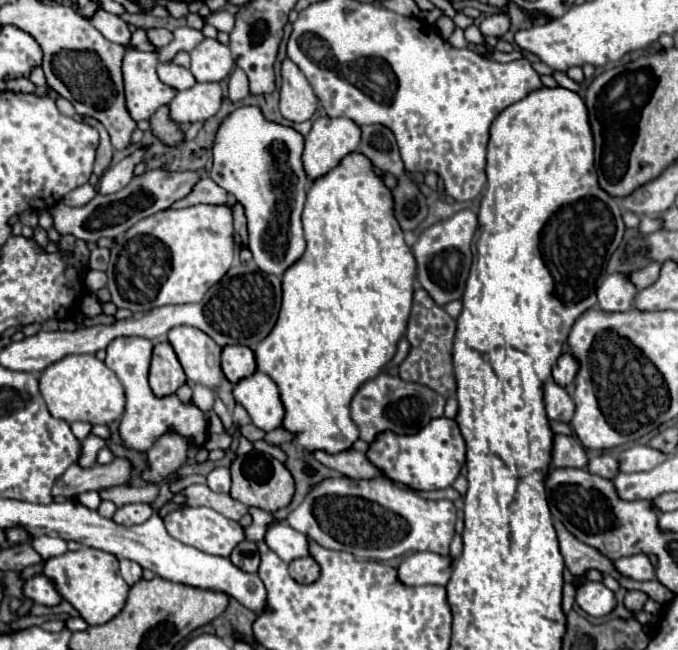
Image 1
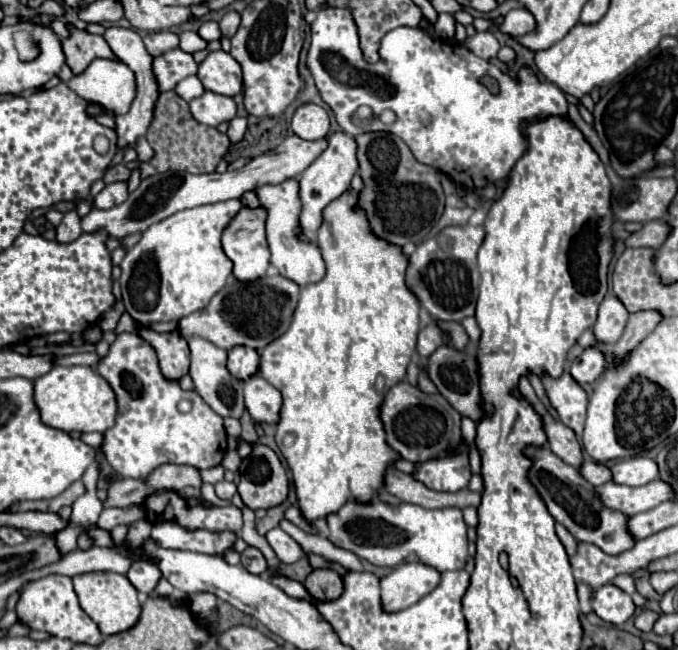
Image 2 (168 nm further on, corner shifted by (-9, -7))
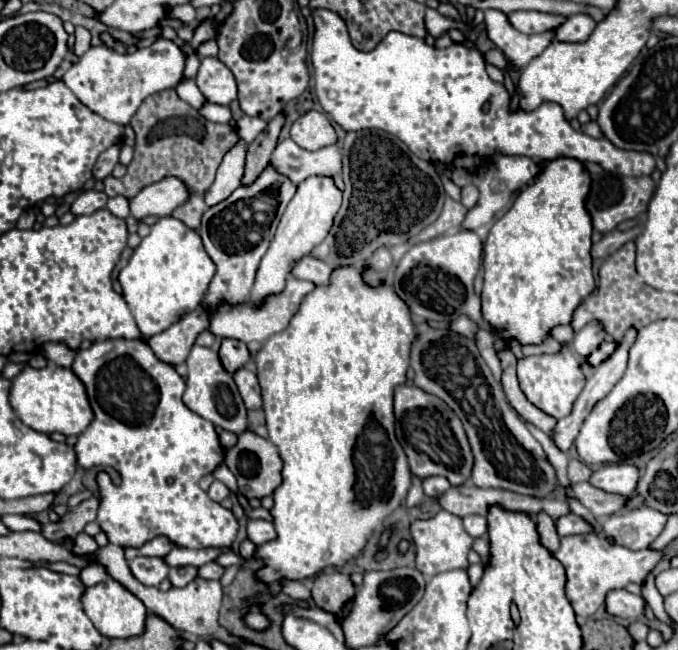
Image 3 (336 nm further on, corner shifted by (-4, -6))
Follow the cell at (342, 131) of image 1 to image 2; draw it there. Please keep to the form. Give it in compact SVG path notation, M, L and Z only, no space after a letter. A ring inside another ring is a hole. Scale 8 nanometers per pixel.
M331 133L327 137L329 145L327 149L299 175L299 195L303 201L303 211L301 211L301 227L303 227L303 239L311 239L315 235L315 231L321 225L321 213L327 207L327 203L331 203L333 199L337 199L349 185L351 179L357 171L357 141L353 137L349 137L347 133Z

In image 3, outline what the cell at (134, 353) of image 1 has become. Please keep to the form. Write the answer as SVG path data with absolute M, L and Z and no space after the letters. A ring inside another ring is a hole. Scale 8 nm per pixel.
M102 340L92 344L88 350L76 352L72 372L84 384L94 412L94 420L78 434L78 442L74 444L76 464L84 470L92 466L112 466L122 476L122 482L114 492L98 492L100 510L96 520L108 540L122 548L140 548L156 536L166 536L180 548L228 548L236 538L238 522L230 510L210 500L198 486L202 476L220 466L224 460L224 448L218 442L212 422L184 406L182 394L186 386L174 366L158 360L152 348L142 340ZM168 478L174 482L168 484Z

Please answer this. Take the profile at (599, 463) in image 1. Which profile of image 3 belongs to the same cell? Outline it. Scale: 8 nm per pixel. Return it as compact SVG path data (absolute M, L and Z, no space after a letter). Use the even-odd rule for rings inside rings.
M570 460L570 464L568 464L568 478L570 478L572 484L582 482L582 480L588 480L590 474L592 474L592 470L590 470L584 462L580 462L580 460Z

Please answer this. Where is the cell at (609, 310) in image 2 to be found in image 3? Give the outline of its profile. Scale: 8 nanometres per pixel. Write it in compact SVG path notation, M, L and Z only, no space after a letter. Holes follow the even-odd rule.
M590 322L588 326L584 326L584 330L580 330L574 340L572 340L572 346L574 350L580 354L580 364L586 364L588 360L588 354L592 354L592 350L596 346L600 346L602 342L606 340L606 332L604 328L598 324L598 322Z

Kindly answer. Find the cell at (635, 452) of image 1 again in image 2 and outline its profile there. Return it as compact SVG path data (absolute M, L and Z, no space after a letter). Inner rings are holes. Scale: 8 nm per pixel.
M636 455L615 463L611 467L613 471L613 481L621 485L645 485L653 479L659 477L659 467L653 459L647 456Z

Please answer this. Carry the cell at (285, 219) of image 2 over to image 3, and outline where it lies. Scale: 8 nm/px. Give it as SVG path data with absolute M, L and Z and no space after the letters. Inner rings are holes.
M304 256L292 270L292 274L296 278L302 278L302 280L310 280L314 282L316 286L326 286L330 282L330 274L332 274L332 268L322 262L322 260L316 260L312 256Z

